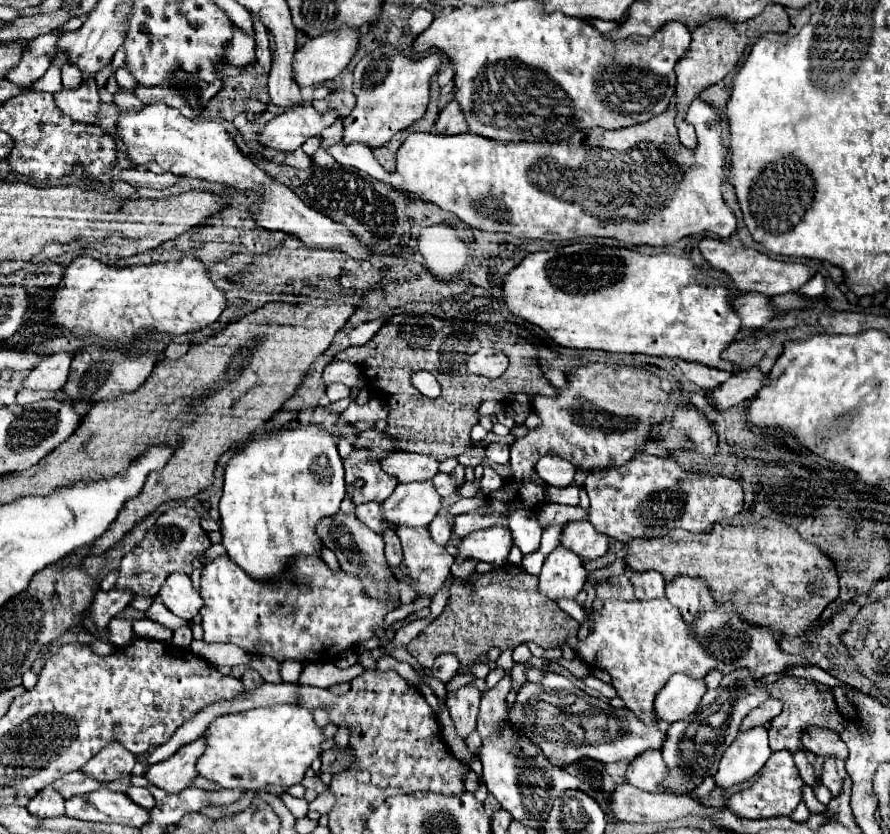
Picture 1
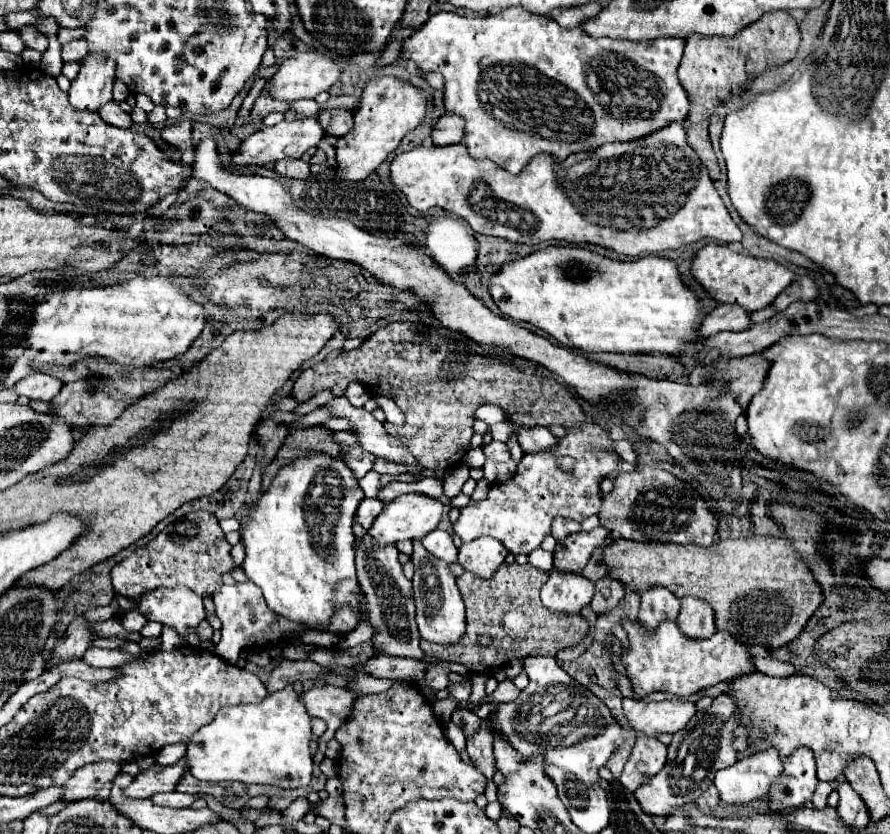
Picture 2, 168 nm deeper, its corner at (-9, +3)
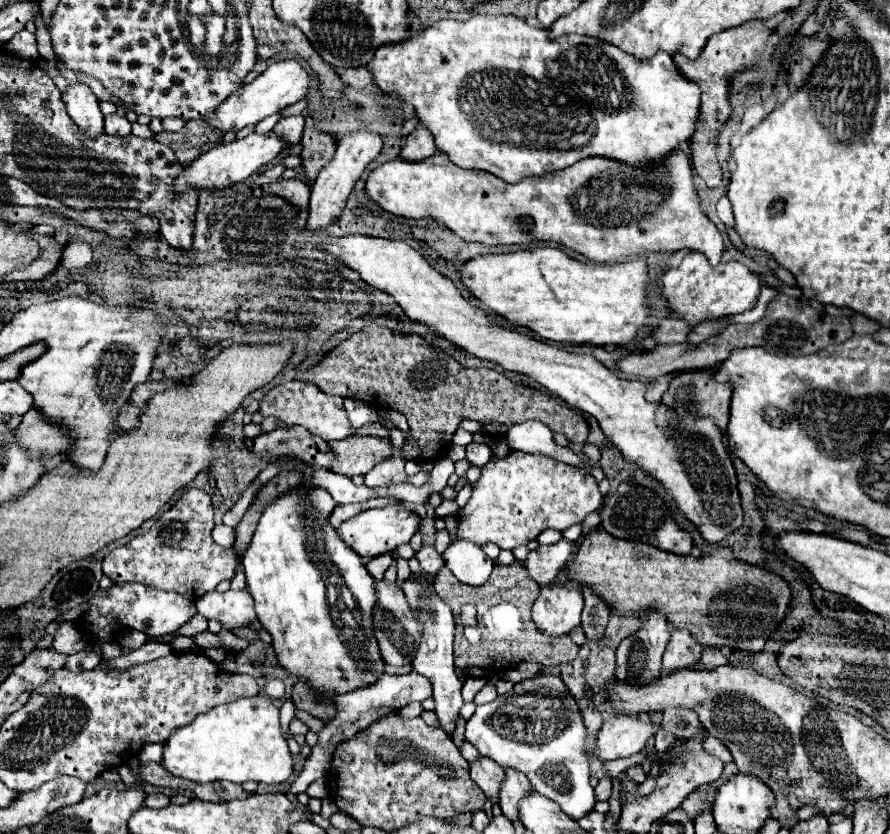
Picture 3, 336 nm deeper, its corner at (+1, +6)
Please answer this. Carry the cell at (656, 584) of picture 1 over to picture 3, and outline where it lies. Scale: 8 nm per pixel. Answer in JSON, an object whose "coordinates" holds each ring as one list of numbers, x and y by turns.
{"coordinates":[[648,611,648,617,642,619,644,627,640,631,636,631,632,637,626,637,616,651,616,671,614,677,620,683,628,683,628,685,648,685,654,683,660,675,662,675,662,653,668,645,670,639,670,623,666,623,666,617,656,613,656,611]]}

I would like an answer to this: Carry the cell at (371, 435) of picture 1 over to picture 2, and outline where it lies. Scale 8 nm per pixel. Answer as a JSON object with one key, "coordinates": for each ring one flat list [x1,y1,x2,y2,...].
{"coordinates":[[336,432,336,440,342,442,342,458,352,468,356,478,362,478,368,470,372,470,376,458,372,454,366,454,366,450,362,450,362,446,358,444,358,438,348,442,344,442,342,438,344,438,344,432]]}

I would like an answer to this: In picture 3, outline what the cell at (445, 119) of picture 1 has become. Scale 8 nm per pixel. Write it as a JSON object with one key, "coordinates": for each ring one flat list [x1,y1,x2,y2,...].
{"coordinates":[[418,127,406,137,406,143,400,151,400,159,416,163,432,157,434,153,436,153,436,143,432,139,432,133,428,133,426,127]]}

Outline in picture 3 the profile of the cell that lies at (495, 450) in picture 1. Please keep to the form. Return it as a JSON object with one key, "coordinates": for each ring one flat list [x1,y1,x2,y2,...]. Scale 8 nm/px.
{"coordinates":[[472,441,470,445,466,445,466,459,472,463,472,465,478,465,478,467,484,467,492,457,492,449,486,445,486,443,476,443]]}

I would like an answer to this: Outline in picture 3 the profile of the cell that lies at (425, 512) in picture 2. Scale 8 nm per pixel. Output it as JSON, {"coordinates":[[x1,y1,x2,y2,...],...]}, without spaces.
{"coordinates":[[396,503,396,505,382,507,382,509,362,511,360,515,348,519,348,523,342,523,342,527,338,527,336,533,340,535,340,539,344,539,344,543,354,553,358,553,364,559,372,559,384,553,392,553,398,545,408,543,410,537,418,531,418,525,420,525,420,515,412,513,402,503]]}

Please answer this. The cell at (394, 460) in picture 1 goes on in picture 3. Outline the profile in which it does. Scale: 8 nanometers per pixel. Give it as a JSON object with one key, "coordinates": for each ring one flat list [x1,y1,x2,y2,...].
{"coordinates":[[290,381,288,385,276,385,260,401,260,413,264,417,276,417,276,419,280,419,286,429,292,429,296,425,302,425,312,435,318,435,324,441,346,439,348,435,354,433,354,427,348,423,348,417,346,417,344,399,342,397,330,397,330,395,322,393,310,381]]}

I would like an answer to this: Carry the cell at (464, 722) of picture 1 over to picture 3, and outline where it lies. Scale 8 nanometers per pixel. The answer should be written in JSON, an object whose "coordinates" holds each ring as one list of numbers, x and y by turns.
{"coordinates":[[480,757,478,761,470,763,470,777,492,803,498,803,500,783,504,783,504,769,498,763,488,757]]}

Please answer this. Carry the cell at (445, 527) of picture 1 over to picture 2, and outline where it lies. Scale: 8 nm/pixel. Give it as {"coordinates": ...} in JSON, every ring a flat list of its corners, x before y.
{"coordinates":[[444,528,432,530,430,534,426,534,426,538,422,538,422,544,424,544,424,548,426,548,430,554,434,554,436,558,446,560,448,564,456,562,458,550,456,550,456,546,454,546,454,542,452,542,452,534,450,534,448,530,444,530]]}

